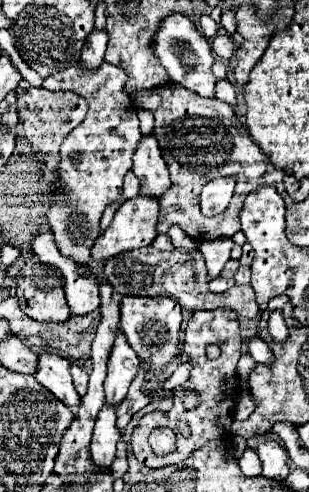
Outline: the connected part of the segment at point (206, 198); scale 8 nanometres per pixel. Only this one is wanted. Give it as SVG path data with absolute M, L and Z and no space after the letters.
M219 177L209 181L201 191L201 213L221 213L227 209L235 189L235 177Z

